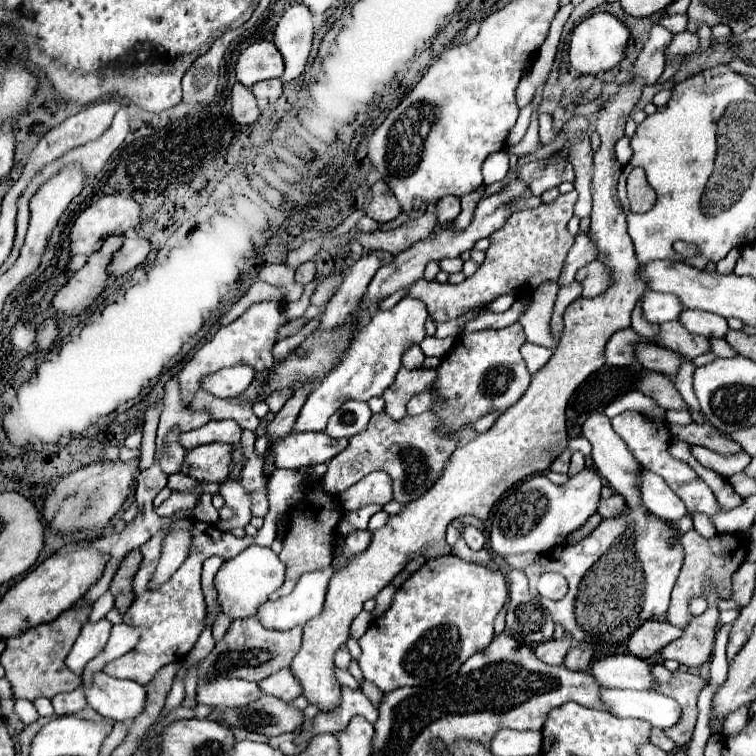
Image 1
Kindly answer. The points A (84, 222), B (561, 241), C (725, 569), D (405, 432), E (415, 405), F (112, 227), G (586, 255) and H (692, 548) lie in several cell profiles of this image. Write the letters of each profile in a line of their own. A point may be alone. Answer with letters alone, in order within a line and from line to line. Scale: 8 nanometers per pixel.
A F
B
C H
D
E
G

